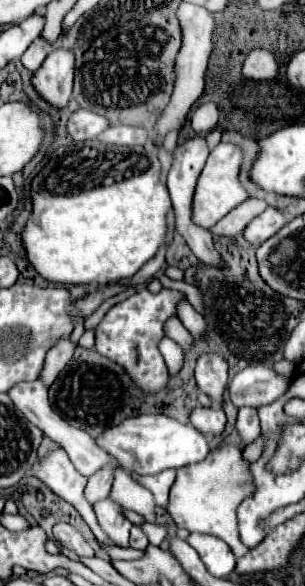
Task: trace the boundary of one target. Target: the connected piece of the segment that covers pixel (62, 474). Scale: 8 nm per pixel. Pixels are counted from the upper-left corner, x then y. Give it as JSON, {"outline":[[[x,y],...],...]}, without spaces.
{"outline":[[[62,449],[50,451],[42,461],[38,461],[34,465],[32,475],[36,475],[40,481],[44,481],[64,501],[72,503],[78,509],[78,513],[84,517],[84,521],[90,525],[90,529],[98,541],[112,545],[112,541],[102,533],[102,529],[96,521],[96,515],[92,511],[92,505],[84,499],[84,487],[86,487],[88,479],[74,469],[72,461],[66,457],[66,451],[62,451]]]}

